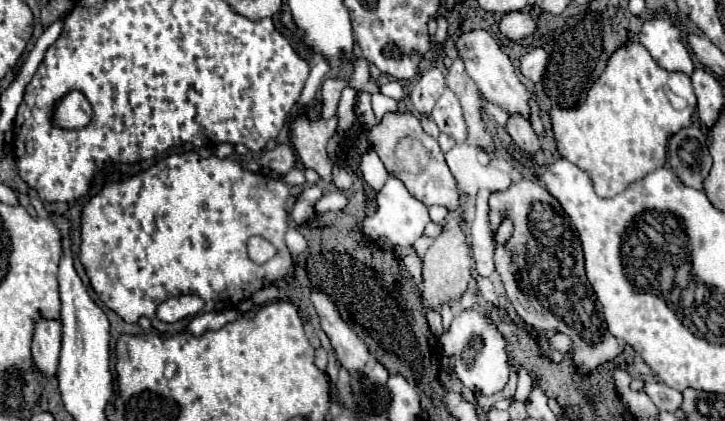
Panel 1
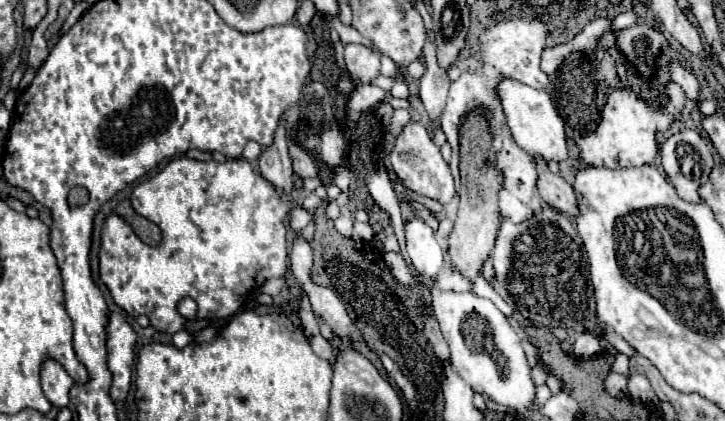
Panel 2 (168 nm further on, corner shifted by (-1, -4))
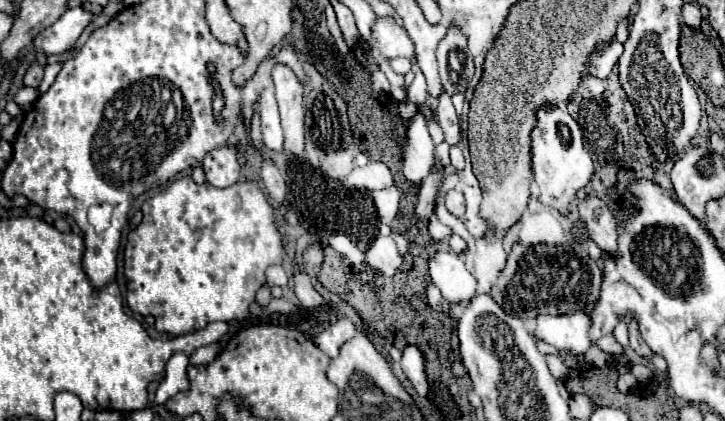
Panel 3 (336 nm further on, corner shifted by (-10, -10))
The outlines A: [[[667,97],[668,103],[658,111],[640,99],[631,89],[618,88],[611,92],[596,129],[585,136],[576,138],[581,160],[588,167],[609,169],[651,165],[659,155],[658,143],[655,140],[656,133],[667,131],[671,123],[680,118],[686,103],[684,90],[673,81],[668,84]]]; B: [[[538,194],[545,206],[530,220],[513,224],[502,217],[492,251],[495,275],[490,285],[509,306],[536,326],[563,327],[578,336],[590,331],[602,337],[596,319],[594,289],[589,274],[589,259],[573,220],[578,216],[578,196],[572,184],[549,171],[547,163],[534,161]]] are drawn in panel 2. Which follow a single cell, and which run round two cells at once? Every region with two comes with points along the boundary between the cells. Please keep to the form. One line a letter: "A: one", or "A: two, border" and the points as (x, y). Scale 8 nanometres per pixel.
A: one
B: two, border (545, 205), (554, 207), (572, 220)

